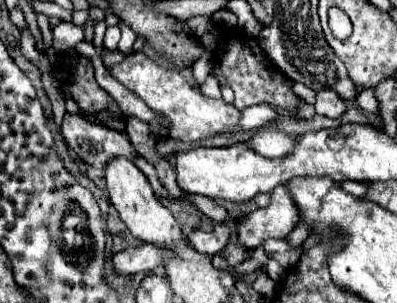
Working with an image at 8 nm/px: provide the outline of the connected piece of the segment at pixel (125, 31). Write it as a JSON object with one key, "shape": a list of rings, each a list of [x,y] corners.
{"shape":[[[124,21],[118,23],[121,31],[121,39],[118,43],[117,50],[124,51],[124,53],[130,53],[132,51],[132,45],[136,41],[136,33],[130,29],[130,25],[126,25]]]}

